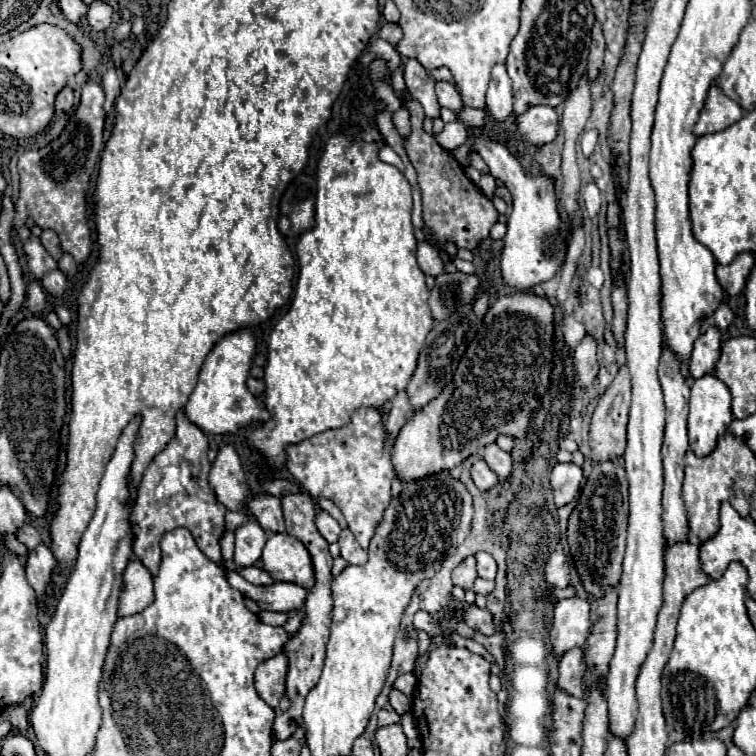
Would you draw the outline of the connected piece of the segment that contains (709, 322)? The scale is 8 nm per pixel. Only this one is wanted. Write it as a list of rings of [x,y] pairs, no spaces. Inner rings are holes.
[[[721,302],[721,306],[703,322],[703,330],[707,330],[709,326],[717,326],[717,328],[721,328],[721,330],[725,330],[731,322],[733,322],[733,310],[729,308],[729,304],[727,302]]]

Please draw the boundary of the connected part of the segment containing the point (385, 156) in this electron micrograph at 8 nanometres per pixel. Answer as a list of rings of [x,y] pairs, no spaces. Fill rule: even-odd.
[[[383,146],[383,148],[379,150],[379,158],[381,158],[383,162],[387,162],[387,164],[393,164],[393,166],[395,166],[395,168],[399,168],[401,172],[405,172],[405,166],[403,166],[401,158],[393,152],[393,148],[391,148],[391,146]]]

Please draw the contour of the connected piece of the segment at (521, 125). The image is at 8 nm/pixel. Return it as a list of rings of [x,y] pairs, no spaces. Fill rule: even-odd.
[[[531,106],[517,118],[517,128],[525,142],[543,146],[555,140],[559,128],[559,116],[551,106]]]

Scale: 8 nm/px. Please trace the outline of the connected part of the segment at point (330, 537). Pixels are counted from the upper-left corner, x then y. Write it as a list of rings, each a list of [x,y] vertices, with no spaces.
[[[319,510],[315,524],[317,524],[317,530],[321,532],[321,536],[323,536],[327,542],[337,542],[339,532],[341,532],[341,526],[337,524],[335,518],[331,518],[327,512]]]

